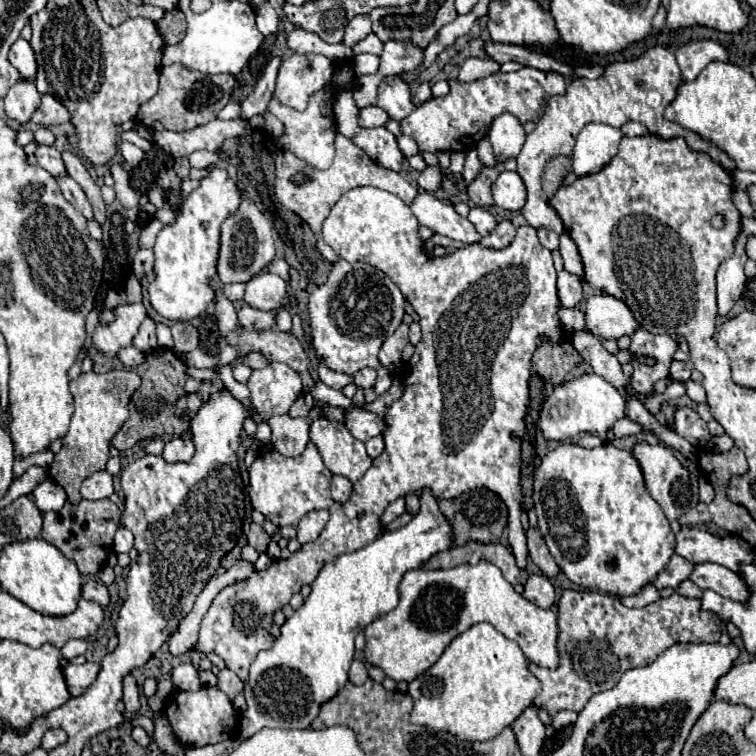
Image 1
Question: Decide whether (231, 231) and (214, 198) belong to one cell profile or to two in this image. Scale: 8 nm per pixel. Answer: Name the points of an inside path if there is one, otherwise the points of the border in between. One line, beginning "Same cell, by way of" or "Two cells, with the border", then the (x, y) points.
Two cells, with the border (217, 279), (217, 258), (219, 257), (221, 245), (221, 226), (228, 217), (231, 217), (239, 209), (242, 197)

